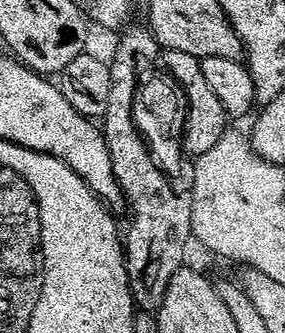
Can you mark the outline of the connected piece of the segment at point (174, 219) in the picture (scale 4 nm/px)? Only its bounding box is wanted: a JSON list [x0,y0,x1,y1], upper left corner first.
[100,25,192,313]

